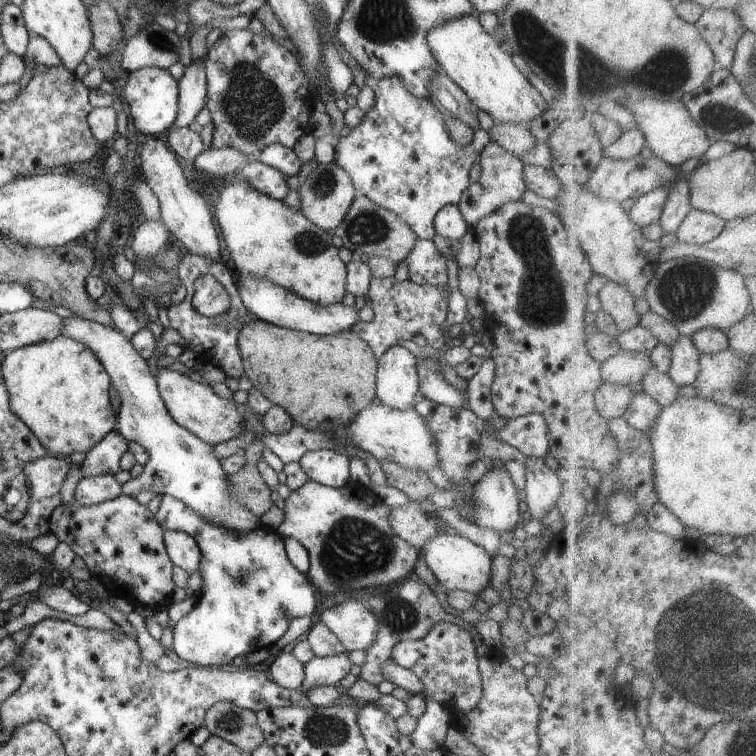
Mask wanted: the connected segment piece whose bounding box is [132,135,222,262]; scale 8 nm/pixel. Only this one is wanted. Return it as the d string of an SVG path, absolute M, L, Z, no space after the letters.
M133 135L132 139L144 142L140 148L141 170L144 173L146 184L160 201L161 220L164 220L164 223L168 226L172 239L188 248L188 251L192 254L200 254L200 256L204 256L212 262L221 262L220 238L218 238L210 208L208 208L206 200L187 184L182 166L178 163L170 148L166 146L166 142L155 136Z

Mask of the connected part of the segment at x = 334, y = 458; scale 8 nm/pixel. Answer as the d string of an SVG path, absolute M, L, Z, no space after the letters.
M322 448L306 452L298 464L309 480L323 486L341 488L346 486L350 479L349 460L346 455Z

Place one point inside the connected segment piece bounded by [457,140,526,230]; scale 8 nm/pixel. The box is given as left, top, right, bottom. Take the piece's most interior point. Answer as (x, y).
(500, 181)

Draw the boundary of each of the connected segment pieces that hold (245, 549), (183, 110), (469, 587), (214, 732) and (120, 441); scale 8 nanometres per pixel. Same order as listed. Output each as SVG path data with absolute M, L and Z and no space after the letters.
M164 495L159 510L154 514L156 522L164 530L184 532L197 544L202 554L200 574L202 575L202 591L198 595L196 606L187 616L178 620L173 626L174 648L171 654L178 661L190 662L198 667L229 667L234 658L245 655L261 657L288 630L294 618L312 616L316 610L316 592L312 580L302 574L285 552L283 538L275 531L262 525L250 534L228 532L220 526L206 522L204 516L198 516L184 502L169 495Z
M196 60L192 61L190 66L186 66L184 70L184 76L178 80L178 113L176 121L172 122L172 126L167 132L170 132L172 128L188 128L192 122L195 121L196 116L206 105L207 98L207 82L206 82L206 70L204 68L204 61Z
M440 532L434 538L428 538L424 547L419 549L429 570L432 571L436 580L446 591L462 590L471 594L479 595L490 585L491 561L490 554L482 546L474 544L472 540L460 535L450 536Z
M230 702L215 703L205 715L205 726L211 736L238 746L241 750L252 750L265 744L264 734L257 724L256 713L237 708Z
M116 430L109 433L85 456L77 459L82 477L115 475L119 469L120 458L128 451L126 441Z

